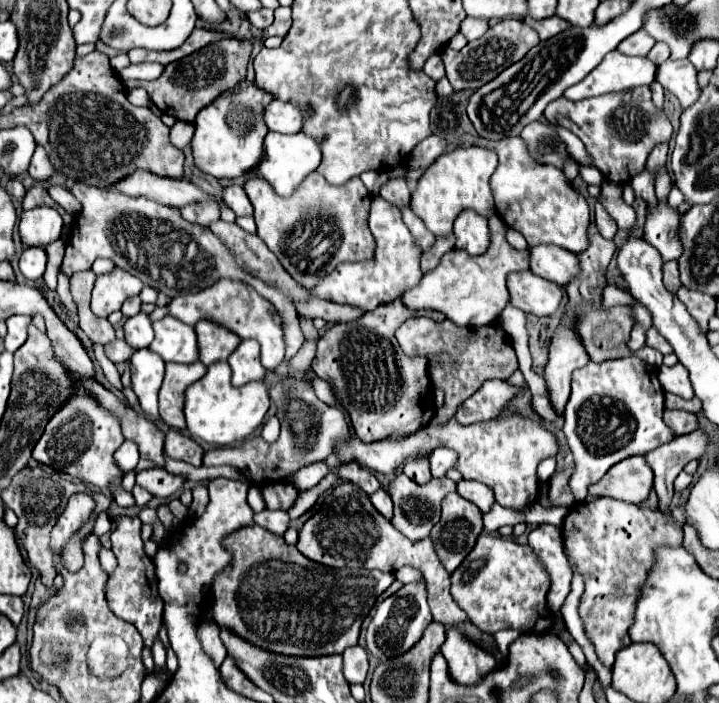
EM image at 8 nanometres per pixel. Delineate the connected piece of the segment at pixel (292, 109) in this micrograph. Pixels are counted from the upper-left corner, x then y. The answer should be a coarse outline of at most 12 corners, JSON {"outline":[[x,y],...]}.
{"outline":[[273,101],[265,109],[271,131],[297,133],[305,111]]}

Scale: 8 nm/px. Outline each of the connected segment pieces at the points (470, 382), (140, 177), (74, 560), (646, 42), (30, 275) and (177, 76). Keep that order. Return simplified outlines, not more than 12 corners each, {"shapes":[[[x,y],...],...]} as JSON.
{"shapes":[[[411,317],[397,329],[407,355],[431,369],[445,405],[429,425],[487,379],[509,379],[515,351],[499,321],[457,327]],[[137,169],[109,189],[181,207],[213,199],[187,179]],[[93,517],[61,551],[61,563],[77,571],[83,565],[81,541],[91,533]],[[639,29],[619,45],[625,55],[647,55],[655,39]],[[29,247],[19,257],[19,269],[31,281],[43,277],[47,253]],[[225,39],[169,63],[147,89],[161,113],[193,123],[245,79],[251,43]]]}

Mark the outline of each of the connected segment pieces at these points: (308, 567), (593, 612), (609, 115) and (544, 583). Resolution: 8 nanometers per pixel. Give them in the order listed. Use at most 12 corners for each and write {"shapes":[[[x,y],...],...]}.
{"shapes":[[[259,525],[225,539],[211,615],[289,657],[357,645],[393,573]],[[613,499],[569,509],[563,543],[585,581],[579,615],[603,665],[629,625],[669,517]],[[649,87],[577,103],[545,117],[585,143],[607,181],[627,185],[671,139]],[[491,533],[451,575],[485,633],[553,627],[537,553]]]}

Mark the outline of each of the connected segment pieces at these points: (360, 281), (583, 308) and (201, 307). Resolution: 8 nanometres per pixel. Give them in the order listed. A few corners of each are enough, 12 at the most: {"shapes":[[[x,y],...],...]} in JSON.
{"shapes":[[[373,197],[377,251],[339,263],[309,293],[365,311],[421,283],[401,211]],[[589,227],[581,277],[567,285],[589,359],[633,355],[631,307],[601,309],[615,243]],[[219,281],[171,299],[171,315],[257,339],[269,371],[285,361],[281,315],[247,285]]]}

